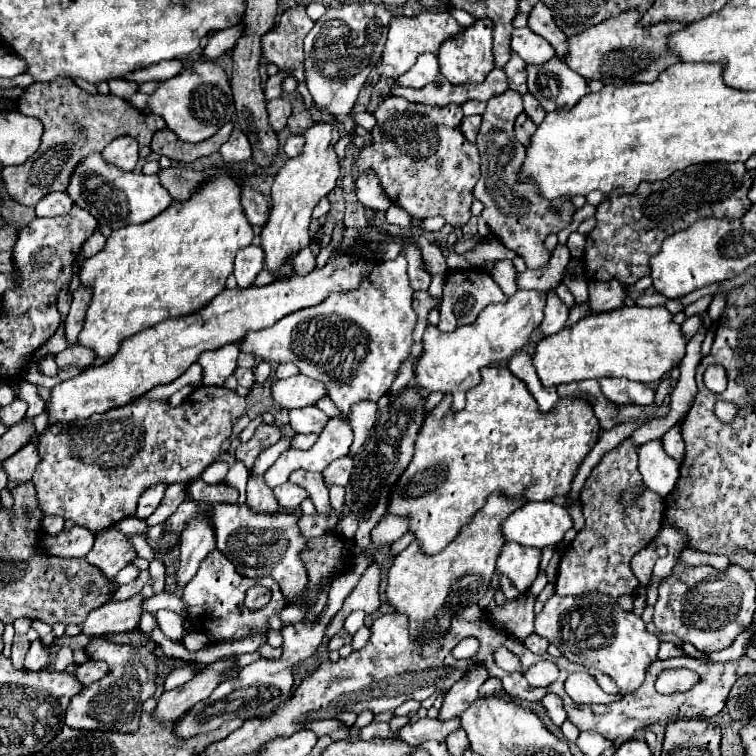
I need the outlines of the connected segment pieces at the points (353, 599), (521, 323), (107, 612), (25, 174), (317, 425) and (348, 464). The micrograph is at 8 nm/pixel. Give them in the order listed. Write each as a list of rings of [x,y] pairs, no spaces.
[[[373,563],[363,573],[363,577],[357,583],[357,587],[353,589],[353,593],[347,597],[343,609],[329,623],[325,637],[333,637],[335,633],[339,633],[343,629],[343,621],[349,613],[361,609],[367,615],[371,615],[373,611],[377,611],[377,607],[379,607],[379,581],[381,581],[381,567],[379,567],[379,563]]]
[[[517,291],[505,303],[493,303],[479,313],[479,319],[467,327],[459,327],[453,333],[441,333],[437,327],[427,327],[423,335],[425,351],[415,365],[415,385],[421,389],[443,391],[453,395],[453,411],[465,407],[465,395],[481,381],[481,367],[493,361],[501,361],[521,351],[529,341],[533,329],[543,319],[547,295],[543,291]]]
[[[141,595],[105,603],[103,607],[99,607],[99,611],[91,611],[87,621],[83,623],[83,633],[107,635],[107,633],[125,633],[137,629],[143,615],[141,603],[143,603]]]
[[[57,77],[51,83],[33,83],[17,101],[19,111],[37,117],[45,131],[41,145],[23,165],[3,167],[3,181],[9,197],[21,205],[35,207],[39,199],[53,191],[65,191],[71,171],[91,151],[103,151],[111,139],[131,135],[139,143],[139,155],[145,159],[151,153],[153,133],[165,129],[163,119],[153,113],[137,111],[125,99],[115,95],[91,95],[79,89],[69,77]]]
[[[303,407],[303,409],[291,409],[289,421],[291,421],[291,429],[295,433],[315,433],[315,435],[319,435],[323,431],[323,427],[327,425],[329,417],[317,407]]]
[[[349,455],[331,461],[331,463],[323,469],[323,481],[325,481],[325,485],[327,485],[327,487],[331,487],[331,485],[347,485],[351,467],[353,467],[353,459],[351,459]]]

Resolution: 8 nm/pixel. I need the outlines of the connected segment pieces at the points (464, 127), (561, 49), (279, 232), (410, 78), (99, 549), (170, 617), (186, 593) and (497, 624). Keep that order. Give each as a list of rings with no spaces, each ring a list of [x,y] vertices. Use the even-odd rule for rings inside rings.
[[[471,115],[471,117],[465,117],[465,119],[463,119],[463,123],[461,123],[461,131],[463,131],[463,135],[467,137],[467,141],[475,143],[479,125],[481,125],[481,115]]]
[[[541,1],[533,7],[533,11],[529,15],[529,29],[539,33],[541,37],[545,37],[555,47],[559,59],[567,57],[567,35],[555,25],[551,11],[547,7],[543,7]]]
[[[317,123],[309,127],[305,133],[305,145],[303,153],[299,157],[287,159],[287,163],[281,167],[281,171],[275,175],[271,199],[273,209],[269,215],[267,225],[261,233],[261,247],[265,251],[265,267],[269,271],[277,271],[283,263],[287,263],[287,257],[303,247],[309,247],[313,243],[313,237],[309,237],[309,221],[313,207],[333,191],[335,181],[339,177],[339,157],[335,153],[335,143],[339,141],[339,129],[329,123]]]
[[[419,55],[417,63],[403,75],[397,77],[395,83],[401,87],[413,87],[413,89],[421,89],[427,83],[431,83],[439,73],[439,65],[437,65],[437,55]]]
[[[107,527],[107,531],[101,531],[95,535],[95,545],[85,559],[113,579],[135,557],[137,557],[137,551],[127,539],[127,535],[121,533],[117,527]]]
[[[167,609],[157,611],[155,617],[157,617],[157,621],[159,621],[161,631],[163,631],[169,639],[173,639],[173,641],[181,641],[181,637],[185,635],[185,631],[183,631],[183,627],[181,627],[183,617],[179,617],[179,615],[175,615],[175,613],[167,611]]]
[[[219,549],[211,551],[201,561],[197,575],[183,587],[183,601],[187,603],[189,619],[191,623],[195,623],[195,629],[207,633],[213,643],[235,641],[235,639],[253,635],[253,629],[267,629],[267,619],[271,615],[279,615],[281,609],[287,605],[279,591],[279,585],[271,577],[249,579],[249,577],[239,575],[235,565]],[[253,585],[263,585],[271,591],[271,601],[263,609],[257,609],[257,611],[251,611],[243,605],[243,597],[247,589]]]
[[[525,591],[515,601],[507,601],[503,607],[489,611],[489,619],[495,629],[511,633],[519,643],[523,643],[533,633],[533,603],[535,597]]]

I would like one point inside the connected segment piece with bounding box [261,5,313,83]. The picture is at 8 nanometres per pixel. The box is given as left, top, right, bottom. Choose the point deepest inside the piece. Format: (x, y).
(283, 45)

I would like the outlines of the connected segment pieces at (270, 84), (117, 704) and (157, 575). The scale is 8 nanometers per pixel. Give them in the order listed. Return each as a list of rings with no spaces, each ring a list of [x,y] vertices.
[[[279,71],[279,73],[275,73],[273,77],[269,77],[269,81],[267,81],[267,85],[265,85],[265,99],[267,99],[267,101],[277,99],[277,97],[283,93],[281,85],[283,85],[283,81],[285,81],[287,77],[291,77],[291,71]]]
[[[95,639],[85,649],[91,659],[103,659],[109,665],[109,675],[101,681],[83,687],[79,695],[75,695],[65,713],[65,725],[73,729],[87,731],[121,731],[121,733],[137,733],[141,719],[141,705],[155,695],[155,643],[147,647],[117,647],[107,643],[105,639]]]
[[[161,559],[151,561],[149,571],[151,571],[153,579],[155,579],[155,585],[153,585],[155,593],[163,593],[163,591],[165,591],[165,565],[161,563]]]

